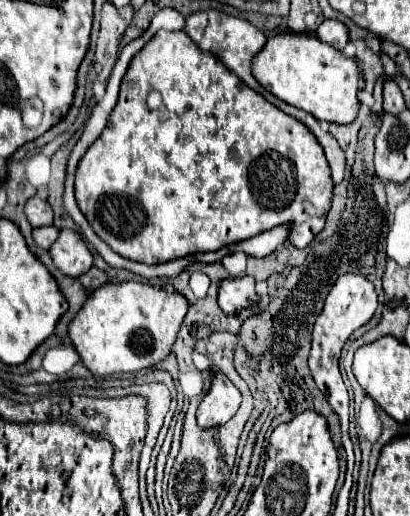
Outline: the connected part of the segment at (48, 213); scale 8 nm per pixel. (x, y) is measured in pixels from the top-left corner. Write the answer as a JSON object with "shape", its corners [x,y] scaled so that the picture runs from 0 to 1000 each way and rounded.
{"shape":[[[76,382],[61,397],[61,417],[80,440],[105,440],[105,436],[129,436],[129,405],[115,393],[115,386],[100,382]]]}

